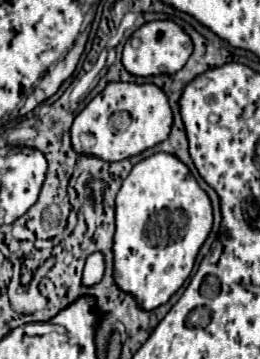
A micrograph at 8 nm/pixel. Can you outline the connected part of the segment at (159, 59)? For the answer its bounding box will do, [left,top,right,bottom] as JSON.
[122,21,192,77]

